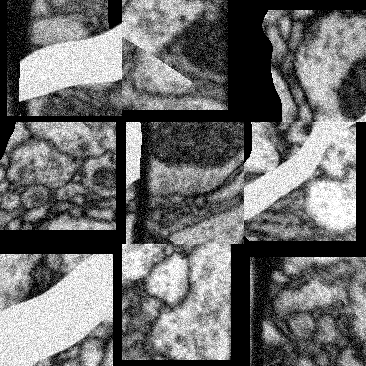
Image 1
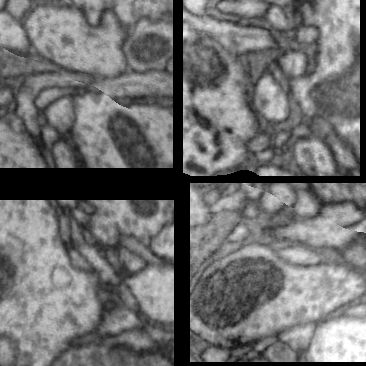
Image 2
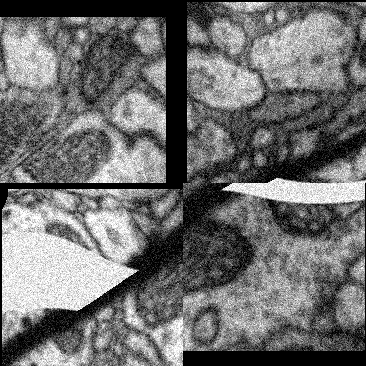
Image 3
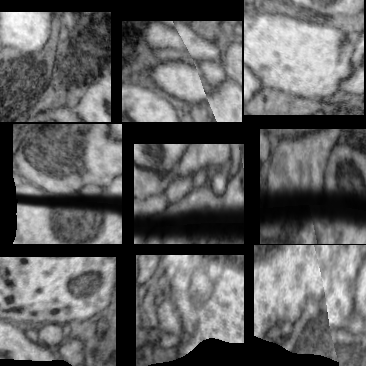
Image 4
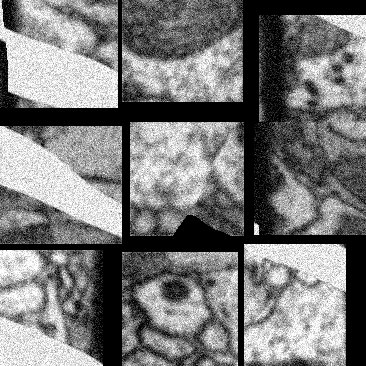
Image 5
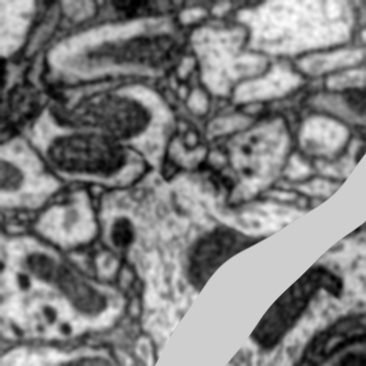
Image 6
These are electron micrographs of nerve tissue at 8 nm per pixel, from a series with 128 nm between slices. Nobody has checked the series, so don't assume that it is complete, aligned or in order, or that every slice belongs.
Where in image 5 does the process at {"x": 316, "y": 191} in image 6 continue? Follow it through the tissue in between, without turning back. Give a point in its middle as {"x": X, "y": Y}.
{"x": 173, "y": 348}

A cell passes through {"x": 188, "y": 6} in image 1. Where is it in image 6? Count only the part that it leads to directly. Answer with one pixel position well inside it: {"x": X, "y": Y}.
{"x": 315, "y": 16}

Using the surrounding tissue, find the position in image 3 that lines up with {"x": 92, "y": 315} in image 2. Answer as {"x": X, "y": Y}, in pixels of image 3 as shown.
{"x": 306, "y": 295}

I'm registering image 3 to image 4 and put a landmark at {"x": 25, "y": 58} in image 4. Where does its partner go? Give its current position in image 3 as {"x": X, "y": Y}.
{"x": 42, "y": 94}

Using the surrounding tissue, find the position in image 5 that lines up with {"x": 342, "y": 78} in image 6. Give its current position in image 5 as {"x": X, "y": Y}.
{"x": 32, "y": 226}

